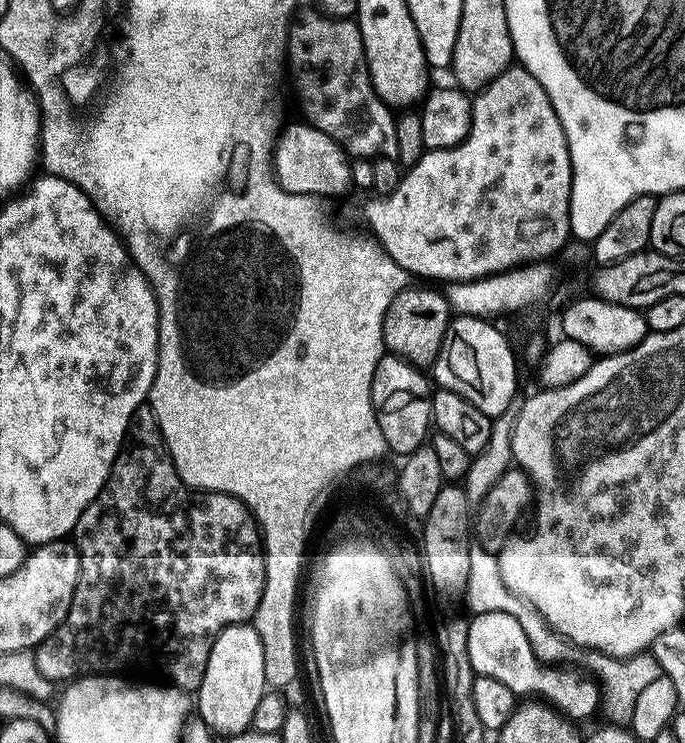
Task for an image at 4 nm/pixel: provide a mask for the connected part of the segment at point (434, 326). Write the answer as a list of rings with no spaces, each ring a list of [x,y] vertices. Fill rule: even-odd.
[[[409,286],[395,296],[384,315],[384,347],[391,355],[419,370],[431,369],[442,350],[450,323],[447,297],[432,288]]]

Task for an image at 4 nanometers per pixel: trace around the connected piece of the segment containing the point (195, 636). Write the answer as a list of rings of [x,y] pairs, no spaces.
[[[141,406],[132,415],[128,424],[126,439],[112,461],[112,469],[108,471],[108,480],[100,492],[82,510],[78,522],[70,533],[80,569],[76,589],[72,600],[76,604],[76,668],[78,677],[93,674],[120,674],[123,668],[132,672],[140,672],[149,668],[160,676],[165,676],[167,683],[181,692],[195,693],[199,689],[202,678],[206,674],[206,662],[210,658],[210,650],[222,634],[232,624],[247,624],[253,619],[258,610],[258,602],[264,597],[264,554],[262,551],[262,533],[256,523],[255,516],[236,496],[225,492],[205,492],[193,490],[185,484],[184,479],[177,474],[172,458],[168,455],[168,447],[160,433],[156,415],[151,407]]]

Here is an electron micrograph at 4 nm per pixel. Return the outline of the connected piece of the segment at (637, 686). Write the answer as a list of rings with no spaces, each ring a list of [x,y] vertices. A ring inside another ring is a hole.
[[[476,546],[472,548],[470,554],[470,578],[464,591],[463,599],[468,600],[469,613],[475,614],[486,611],[501,611],[502,614],[510,614],[518,620],[522,629],[529,639],[530,648],[536,659],[544,666],[578,666],[581,664],[585,673],[594,677],[595,683],[599,687],[599,703],[602,705],[602,712],[609,725],[628,726],[631,725],[634,714],[634,702],[638,694],[662,674],[659,662],[651,654],[641,654],[639,656],[629,656],[627,658],[617,658],[607,656],[605,652],[593,652],[569,644],[562,636],[557,636],[553,628],[548,627],[548,623],[527,604],[525,600],[515,596],[508,590],[500,577],[500,561],[493,553],[485,552],[483,548]]]

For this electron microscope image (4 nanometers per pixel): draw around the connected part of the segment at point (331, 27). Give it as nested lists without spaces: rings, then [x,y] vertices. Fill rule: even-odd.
[[[297,11],[288,25],[286,68],[292,71],[303,119],[322,130],[322,134],[330,134],[349,157],[395,157],[396,120],[372,85],[359,23],[315,11]]]

